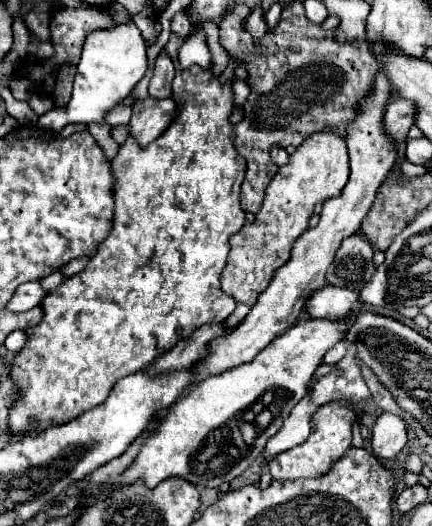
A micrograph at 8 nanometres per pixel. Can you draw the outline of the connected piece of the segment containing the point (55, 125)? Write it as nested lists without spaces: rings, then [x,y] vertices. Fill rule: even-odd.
[[[133,21],[121,23],[115,29],[103,29],[89,33],[83,43],[81,61],[77,65],[75,83],[73,83],[73,97],[69,105],[57,111],[49,111],[39,117],[39,127],[47,131],[61,131],[67,123],[93,123],[93,121],[105,121],[105,113],[115,107],[119,101],[123,101],[133,87],[139,83],[139,79],[147,71],[147,53],[145,53],[145,41],[141,37],[141,31]]]

